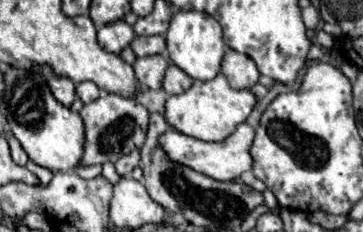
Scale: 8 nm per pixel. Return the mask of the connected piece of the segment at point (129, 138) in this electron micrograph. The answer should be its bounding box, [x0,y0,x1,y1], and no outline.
[80,93,148,167]

